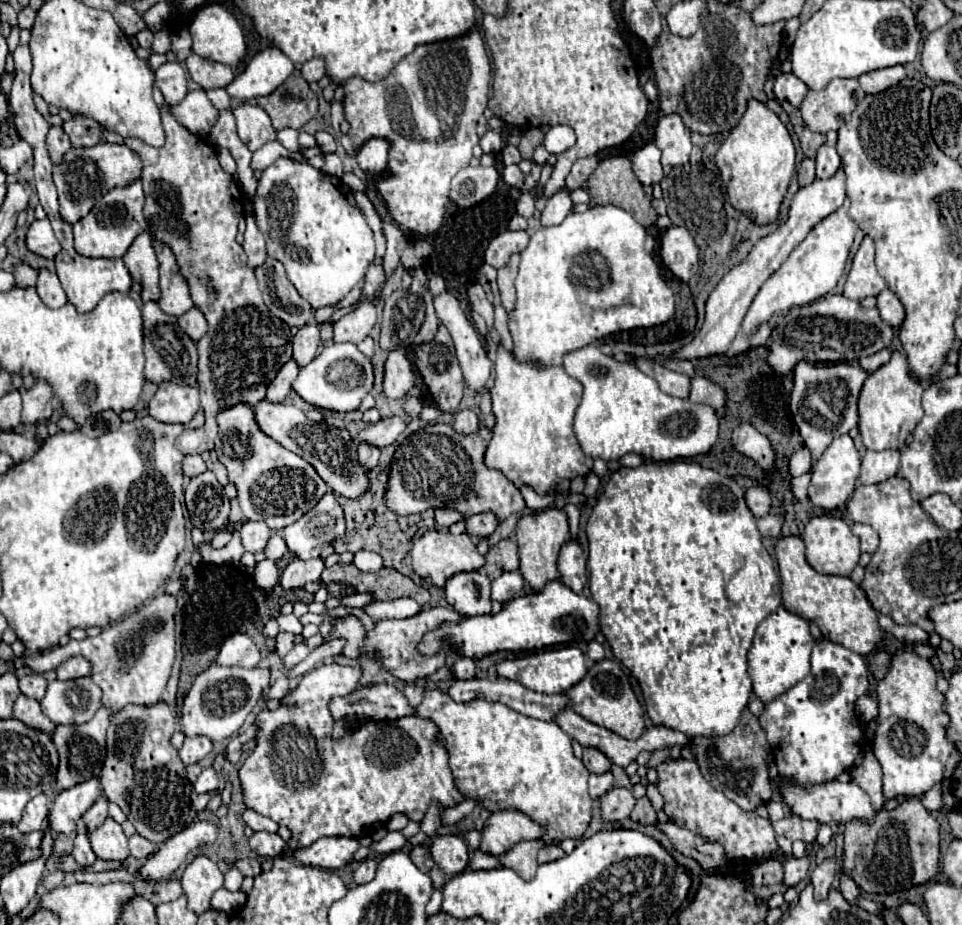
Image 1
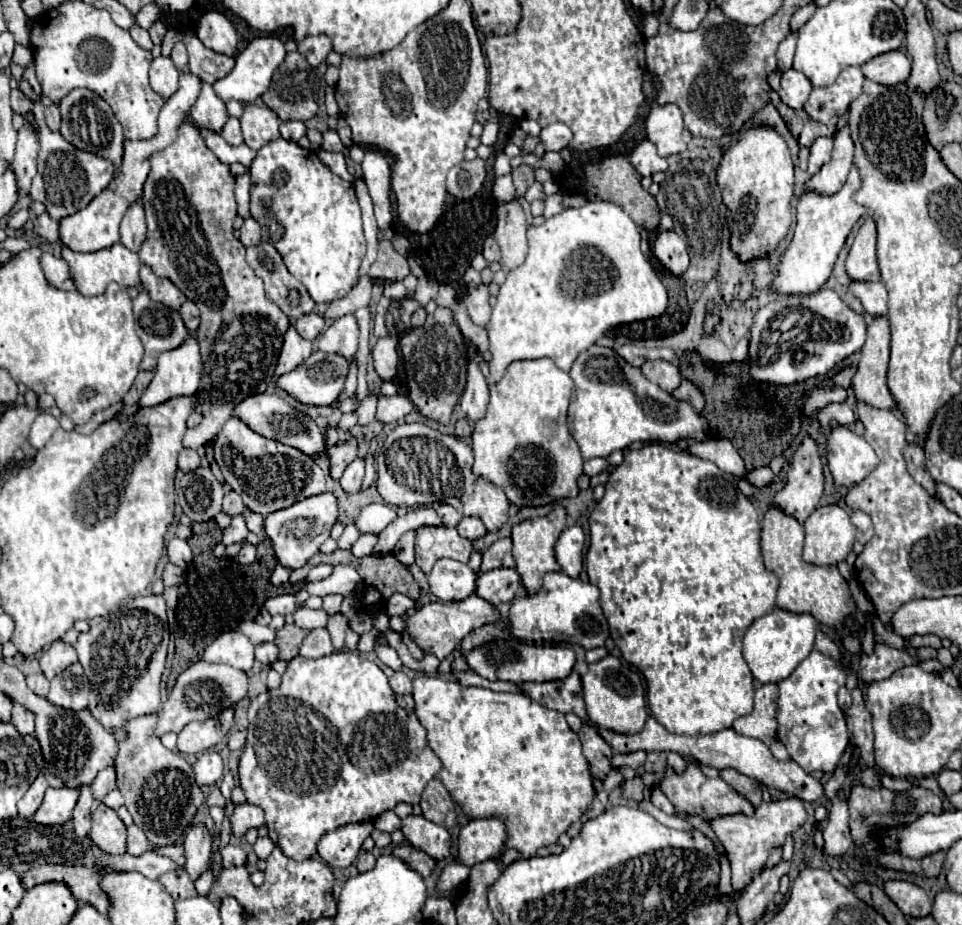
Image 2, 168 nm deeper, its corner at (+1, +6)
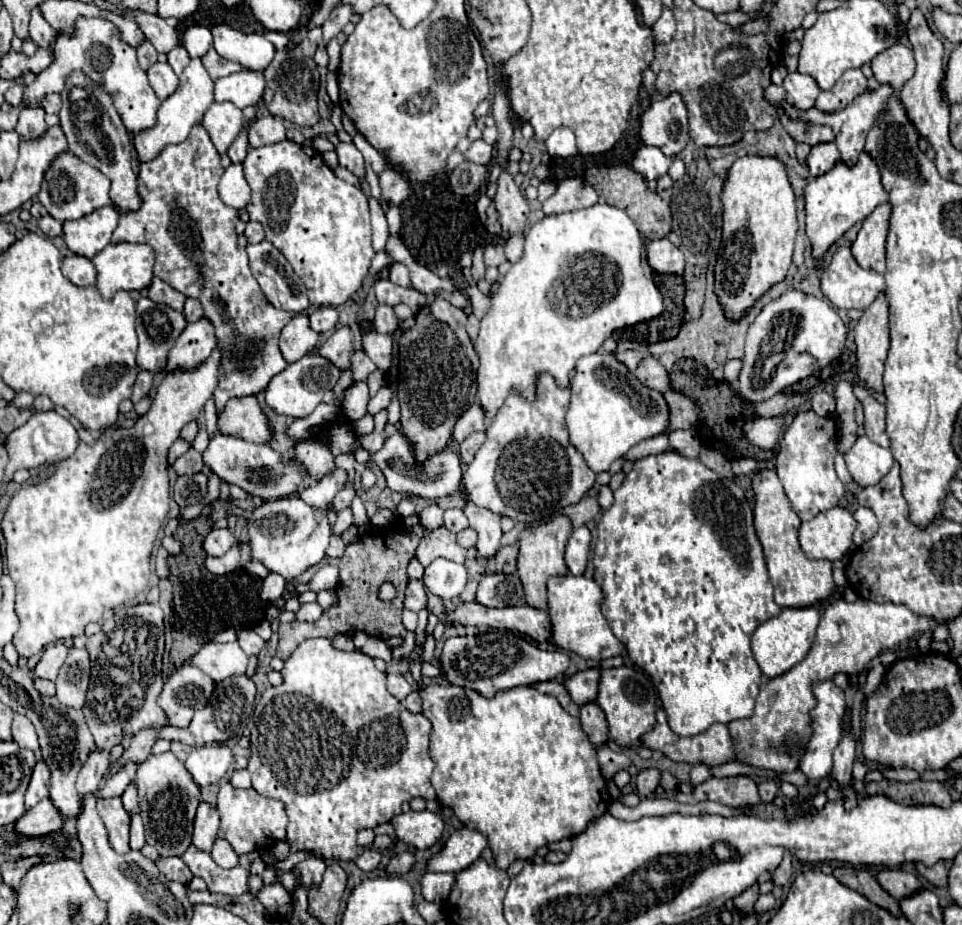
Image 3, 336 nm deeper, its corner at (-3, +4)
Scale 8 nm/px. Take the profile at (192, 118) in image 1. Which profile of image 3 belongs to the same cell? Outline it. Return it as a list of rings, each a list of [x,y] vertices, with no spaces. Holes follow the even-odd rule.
[[[212,103],[204,113],[202,125],[206,127],[212,143],[216,145],[218,153],[226,153],[234,137],[244,127],[244,117],[238,107],[232,103]]]

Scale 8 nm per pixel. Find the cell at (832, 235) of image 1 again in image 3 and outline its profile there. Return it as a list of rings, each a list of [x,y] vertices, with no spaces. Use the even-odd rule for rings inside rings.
[[[862,153],[854,167],[836,163],[836,167],[822,177],[812,179],[804,189],[806,199],[806,237],[812,243],[814,267],[822,267],[826,251],[858,221],[864,221],[878,205],[888,201],[888,195],[880,183],[880,173],[870,155]]]

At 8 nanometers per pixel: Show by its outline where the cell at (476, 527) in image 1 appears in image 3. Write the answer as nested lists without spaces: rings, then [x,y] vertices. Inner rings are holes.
[[[470,527],[458,533],[458,543],[460,543],[462,547],[466,547],[466,549],[474,547],[474,545],[476,545],[476,539],[478,539],[478,535],[476,535],[476,531],[470,529]]]

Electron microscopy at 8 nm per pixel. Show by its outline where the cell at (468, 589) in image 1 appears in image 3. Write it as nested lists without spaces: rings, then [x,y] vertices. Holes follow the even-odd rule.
[[[436,559],[432,565],[426,567],[424,585],[440,599],[454,599],[466,587],[466,567],[448,559]]]

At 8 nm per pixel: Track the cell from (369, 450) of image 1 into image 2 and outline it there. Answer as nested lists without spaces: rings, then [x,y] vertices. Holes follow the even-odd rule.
[[[354,459],[340,477],[340,485],[346,493],[356,493],[360,489],[362,479],[364,479],[364,459]]]

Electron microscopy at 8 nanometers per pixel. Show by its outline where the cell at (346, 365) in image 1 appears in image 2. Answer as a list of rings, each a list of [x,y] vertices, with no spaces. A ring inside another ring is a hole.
[[[314,351],[306,361],[302,361],[296,369],[292,369],[290,373],[284,373],[284,377],[278,377],[276,385],[286,391],[288,395],[292,395],[296,401],[304,403],[304,405],[334,405],[338,399],[338,393],[344,387],[344,379],[348,375],[348,361],[338,355],[338,353],[324,353],[324,351]]]

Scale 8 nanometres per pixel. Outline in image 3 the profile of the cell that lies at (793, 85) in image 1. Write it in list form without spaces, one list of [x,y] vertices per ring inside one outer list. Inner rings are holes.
[[[788,73],[784,79],[784,89],[788,93],[786,101],[802,111],[812,109],[816,97],[820,95],[818,83],[810,75],[802,75],[802,73]]]

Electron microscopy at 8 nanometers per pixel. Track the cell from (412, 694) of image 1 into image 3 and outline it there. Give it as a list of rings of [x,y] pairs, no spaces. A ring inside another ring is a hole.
[[[388,675],[388,691],[396,697],[396,699],[406,699],[408,693],[412,693],[412,685],[402,677],[402,675]]]

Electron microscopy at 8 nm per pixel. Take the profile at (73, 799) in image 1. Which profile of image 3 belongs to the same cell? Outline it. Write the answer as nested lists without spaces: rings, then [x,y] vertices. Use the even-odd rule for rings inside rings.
[[[42,799],[32,811],[26,811],[24,817],[16,821],[16,831],[20,835],[46,835],[60,831],[64,825],[64,815],[52,803],[52,799]]]

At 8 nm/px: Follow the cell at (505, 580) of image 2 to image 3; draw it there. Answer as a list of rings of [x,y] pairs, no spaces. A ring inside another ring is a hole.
[[[486,575],[476,593],[476,601],[486,607],[510,607],[522,603],[524,591],[518,575]]]

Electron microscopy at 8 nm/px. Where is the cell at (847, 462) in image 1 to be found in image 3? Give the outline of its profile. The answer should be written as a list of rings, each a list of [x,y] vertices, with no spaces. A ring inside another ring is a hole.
[[[866,435],[856,439],[856,443],[846,451],[844,459],[848,473],[862,487],[876,485],[894,463],[890,449],[872,443]]]

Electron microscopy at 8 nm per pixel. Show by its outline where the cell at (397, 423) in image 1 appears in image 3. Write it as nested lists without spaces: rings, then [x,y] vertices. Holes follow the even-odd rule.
[[[336,467],[334,471],[330,471],[326,477],[322,477],[314,487],[306,487],[300,497],[320,509],[326,509],[326,505],[334,499],[334,495],[346,485],[348,479],[348,471]]]

